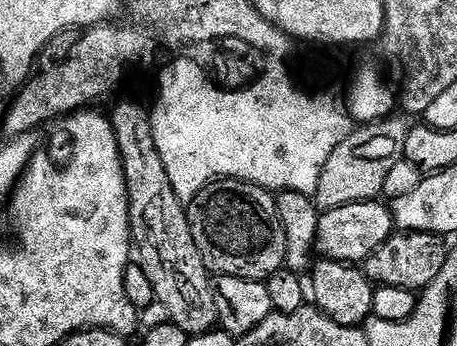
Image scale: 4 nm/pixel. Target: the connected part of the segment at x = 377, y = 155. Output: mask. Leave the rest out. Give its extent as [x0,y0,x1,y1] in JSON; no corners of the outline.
[314,119,410,212]

